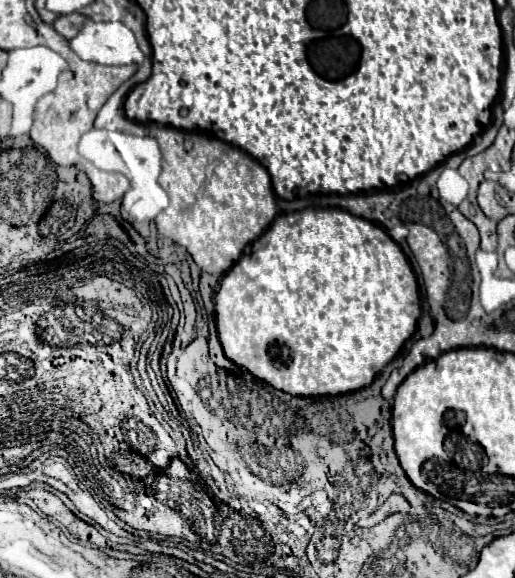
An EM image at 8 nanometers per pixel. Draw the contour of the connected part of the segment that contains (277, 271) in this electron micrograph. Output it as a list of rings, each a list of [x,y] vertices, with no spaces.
[[[304,208],[298,212],[280,214],[258,240],[246,246],[242,258],[232,266],[230,272],[222,276],[220,288],[216,292],[216,328],[224,354],[238,366],[246,368],[256,378],[292,396],[334,396],[334,394],[348,394],[368,386],[380,374],[380,370],[398,354],[400,346],[412,336],[418,318],[420,318],[418,282],[402,248],[378,224],[354,216],[342,208]]]

